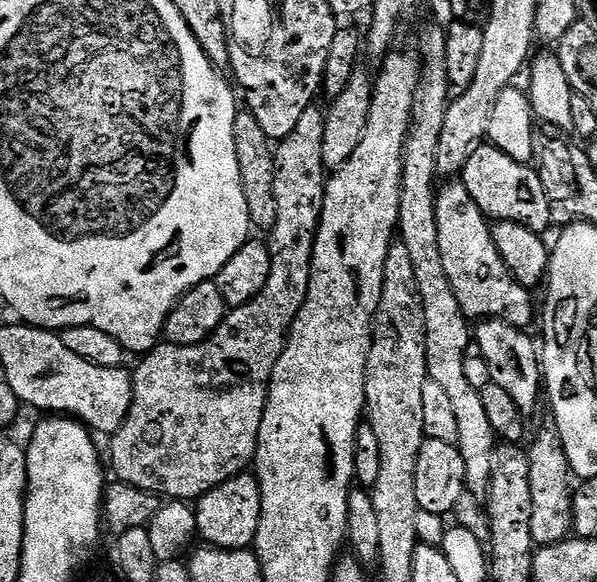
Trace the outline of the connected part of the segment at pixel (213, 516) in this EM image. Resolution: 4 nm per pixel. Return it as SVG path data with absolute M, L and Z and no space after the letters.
M253 472L237 473L220 487L208 491L197 498L198 515L197 536L202 537L207 546L215 549L250 549L256 539L256 531L260 527L262 514L262 496L258 486L258 478Z

